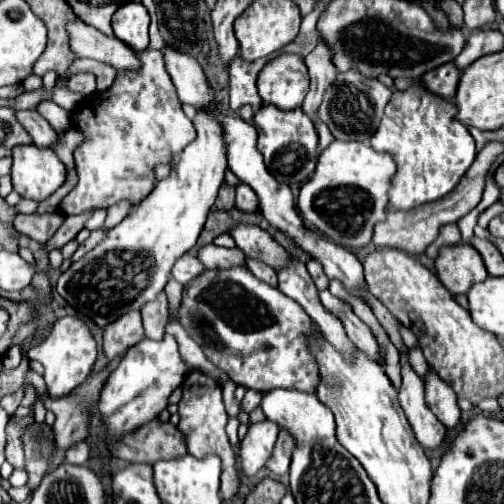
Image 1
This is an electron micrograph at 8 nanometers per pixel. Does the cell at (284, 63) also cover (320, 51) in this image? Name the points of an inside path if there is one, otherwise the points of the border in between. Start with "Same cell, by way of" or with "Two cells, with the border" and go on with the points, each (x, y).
Two cells, with the border (302, 107), (303, 102), (305, 101), (305, 96), (307, 96), (310, 86), (308, 68), (305, 64), (304, 57)

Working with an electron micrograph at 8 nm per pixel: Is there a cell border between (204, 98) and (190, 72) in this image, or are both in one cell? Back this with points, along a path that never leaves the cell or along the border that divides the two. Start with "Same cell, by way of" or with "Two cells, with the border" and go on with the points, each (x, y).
Same cell, by way of (195, 94)

